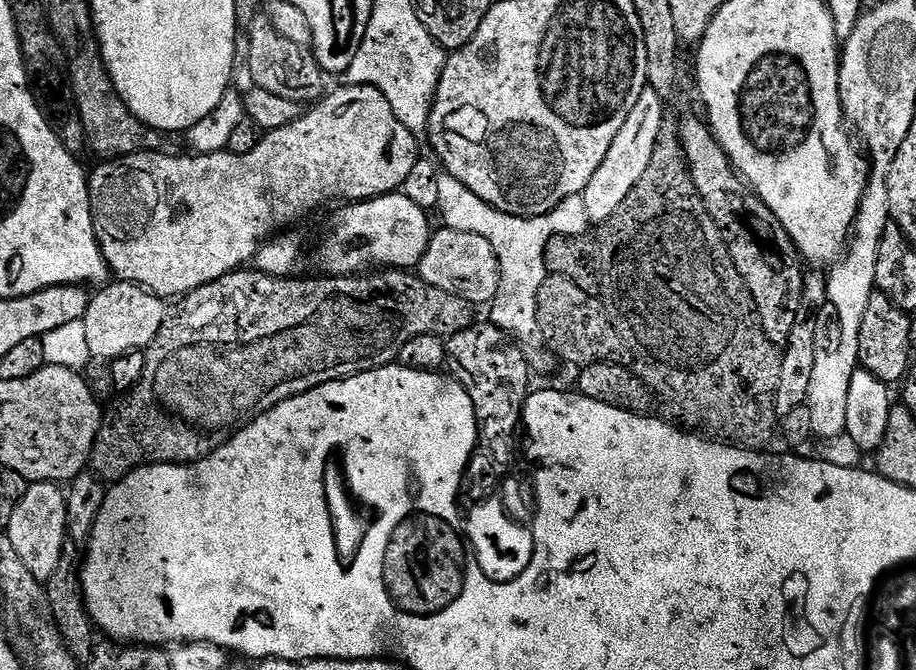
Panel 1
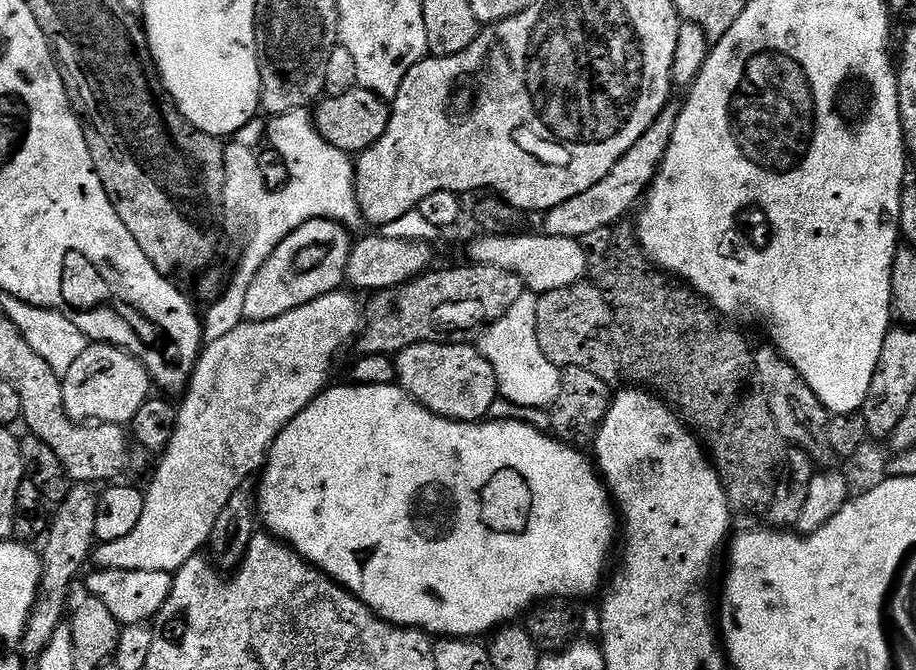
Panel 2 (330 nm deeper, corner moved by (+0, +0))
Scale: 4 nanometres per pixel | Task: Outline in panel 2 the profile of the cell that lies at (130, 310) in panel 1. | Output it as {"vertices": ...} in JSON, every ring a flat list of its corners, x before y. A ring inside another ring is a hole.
{"vertices":[[89,343,78,362,62,377,64,409,77,422,131,425,134,414,149,400,154,385,148,371,130,352,112,344]]}

